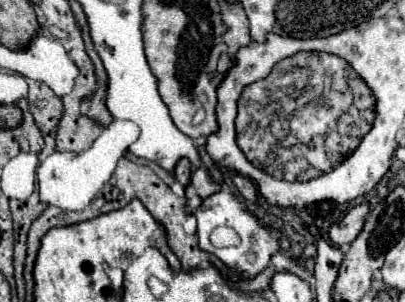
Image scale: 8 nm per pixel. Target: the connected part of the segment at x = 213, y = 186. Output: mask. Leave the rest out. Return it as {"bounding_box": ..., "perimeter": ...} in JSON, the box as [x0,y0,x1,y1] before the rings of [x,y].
{"bounding_box":[192,166,222,198],"perimeter":[[[200,166],[200,168],[192,174],[192,186],[196,188],[196,192],[198,192],[202,198],[208,198],[208,196],[216,194],[216,192],[222,188],[222,184],[216,182],[204,166]]]}

